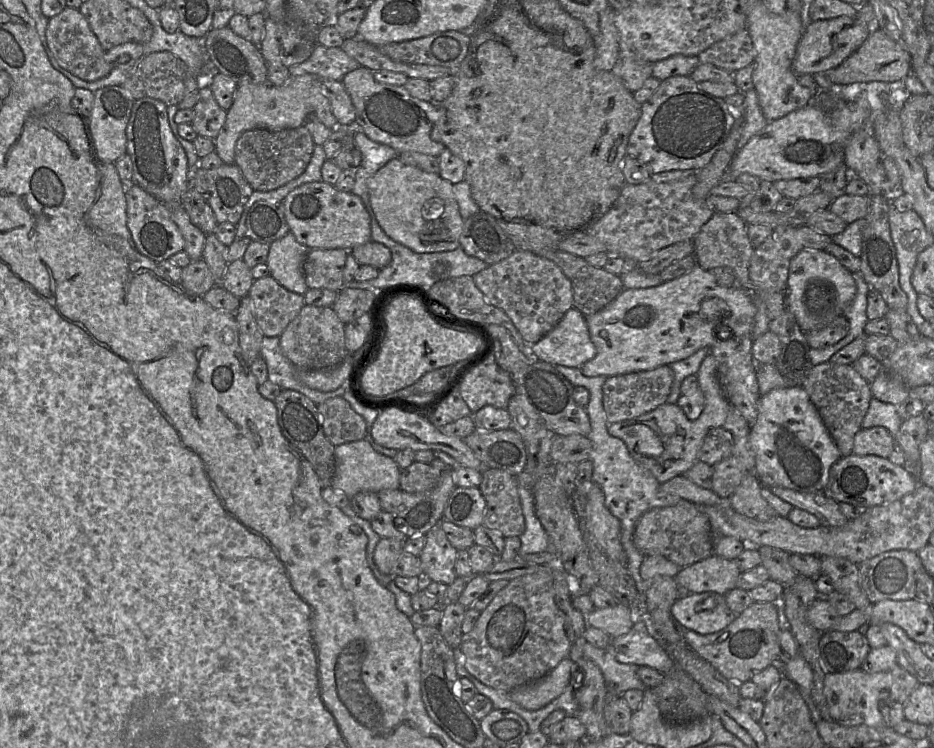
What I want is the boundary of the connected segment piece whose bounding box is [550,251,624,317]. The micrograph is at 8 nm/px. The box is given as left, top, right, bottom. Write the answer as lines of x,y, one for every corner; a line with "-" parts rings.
555,251
550,259
571,282
573,308
586,317
604,309
624,289
621,276
594,267
583,257

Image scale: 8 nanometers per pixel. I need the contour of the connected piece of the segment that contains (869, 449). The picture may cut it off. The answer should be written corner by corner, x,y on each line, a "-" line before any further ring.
884,427
861,429
854,438
853,454
888,458
895,446
894,436

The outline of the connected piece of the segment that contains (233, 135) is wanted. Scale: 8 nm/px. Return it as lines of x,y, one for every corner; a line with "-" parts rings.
306,73
293,76
283,86
274,86
269,82
238,85
233,105
227,111
225,124
214,139
214,151
224,164
233,164
236,142
244,132
257,128
269,131
295,129
305,125
310,114
315,114
327,128
338,128
338,121
325,95
323,81
313,74

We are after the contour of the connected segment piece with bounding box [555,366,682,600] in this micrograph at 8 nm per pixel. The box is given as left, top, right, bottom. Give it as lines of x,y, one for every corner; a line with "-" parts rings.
555,366
574,387
584,387
589,391
589,403
586,411
589,417
591,431
587,438
592,442
590,461
593,465
592,482
602,489
605,496
605,505
611,514
616,517
621,524
621,543
627,555
626,569
633,578
639,595
645,600
648,583
641,577
641,564
646,556
641,554
633,544
633,533
640,517
653,508
674,506
682,499
662,491
659,483
653,474
630,455
625,443
608,433
609,425
603,408
602,387
607,376
587,377
584,376
580,368
570,368
567,366

